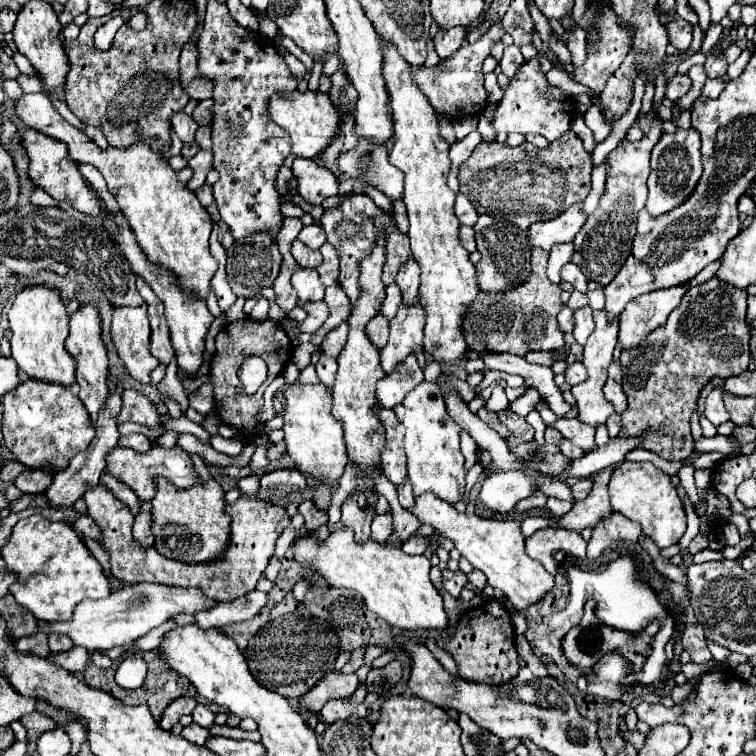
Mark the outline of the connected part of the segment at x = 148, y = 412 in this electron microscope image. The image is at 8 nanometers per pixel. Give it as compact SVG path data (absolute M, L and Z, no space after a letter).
M123 390L121 394L123 406L117 416L117 422L137 422L147 426L159 426L159 412L153 402L135 390Z

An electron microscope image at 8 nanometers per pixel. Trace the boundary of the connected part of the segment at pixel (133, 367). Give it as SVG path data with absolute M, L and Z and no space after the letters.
M147 306L115 308L111 334L119 358L127 372L141 384L151 384L149 374L157 368L159 360L149 352L149 320Z

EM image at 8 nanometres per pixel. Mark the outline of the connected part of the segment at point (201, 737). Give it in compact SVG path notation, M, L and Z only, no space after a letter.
M193 722L191 726L185 726L185 728L183 728L181 736L183 736L185 740L197 744L197 746L205 746L205 742L207 742L207 738L209 738L209 732L207 732L205 728L201 728L199 724Z

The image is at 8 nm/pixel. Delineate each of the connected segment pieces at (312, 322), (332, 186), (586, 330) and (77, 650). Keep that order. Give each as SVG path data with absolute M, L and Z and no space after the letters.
M323 300L313 302L313 304L299 304L297 302L297 306L301 306L301 308L305 308L305 312L307 312L307 318L303 320L303 322L297 322L297 324L293 324L293 322L289 322L289 320L285 320L283 322L283 328L285 328L285 332L289 334L293 328L297 330L297 332L317 332L317 328L327 320L327 316L329 316L329 308L327 308L327 304Z
M295 158L291 172L297 176L297 192L307 202L321 204L327 196L337 196L337 178L331 170L321 168L315 160Z
M589 306L574 311L574 337L579 344L584 345L594 330L593 310Z
M75 646L69 652L53 654L51 660L57 666L61 666L61 668L65 668L65 670L69 670L69 672L75 674L75 672L83 672L85 666L89 664L89 652L85 652L85 648L81 648L81 646Z

